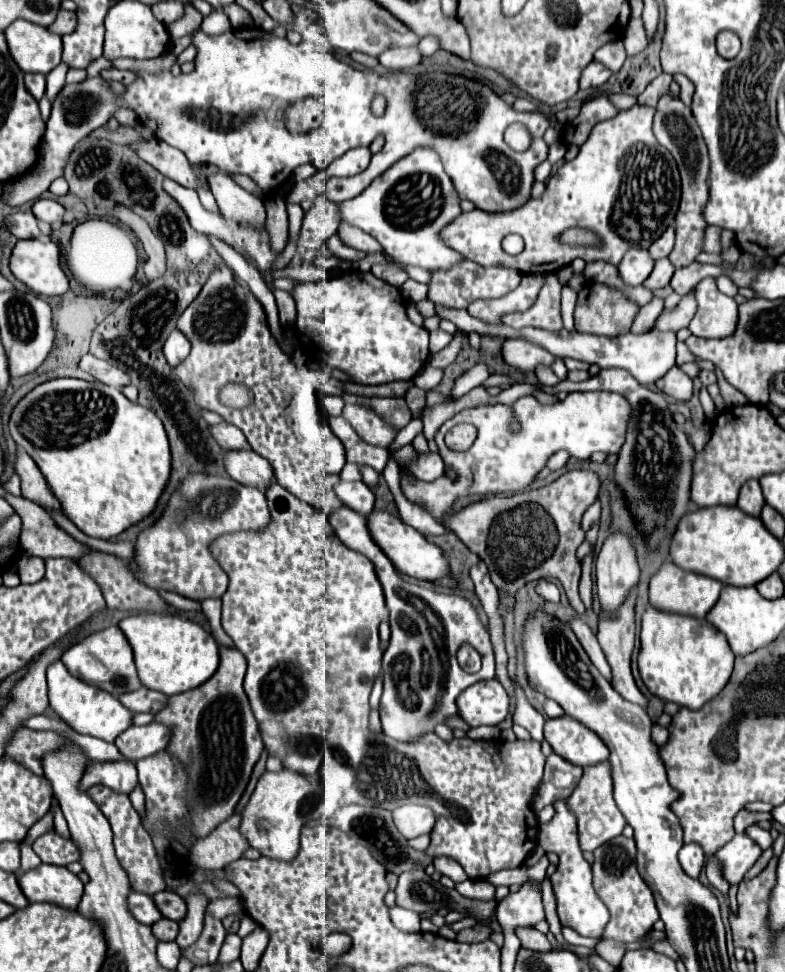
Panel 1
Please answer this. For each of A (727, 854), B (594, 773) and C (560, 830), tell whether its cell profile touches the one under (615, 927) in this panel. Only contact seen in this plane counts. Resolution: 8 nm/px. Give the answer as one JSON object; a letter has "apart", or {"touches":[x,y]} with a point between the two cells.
{"A":"apart","B":{"touches":[606,841]},"C":{"touches":[601,900]}}

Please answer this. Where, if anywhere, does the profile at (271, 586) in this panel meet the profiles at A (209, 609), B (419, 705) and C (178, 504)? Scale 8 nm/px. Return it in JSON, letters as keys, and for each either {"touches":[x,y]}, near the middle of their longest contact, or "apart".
{"A":{"touches":[223,627]},"B":{"touches":[367,559]},"C":{"touches":[235,532]}}

